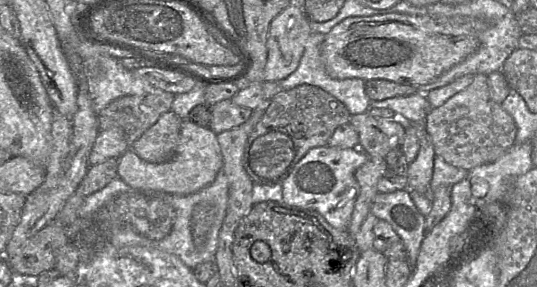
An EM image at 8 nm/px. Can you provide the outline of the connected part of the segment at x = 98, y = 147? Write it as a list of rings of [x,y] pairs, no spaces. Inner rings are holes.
[[[121,128],[100,131],[91,148],[88,163],[94,165],[110,158],[121,157],[130,148]]]

